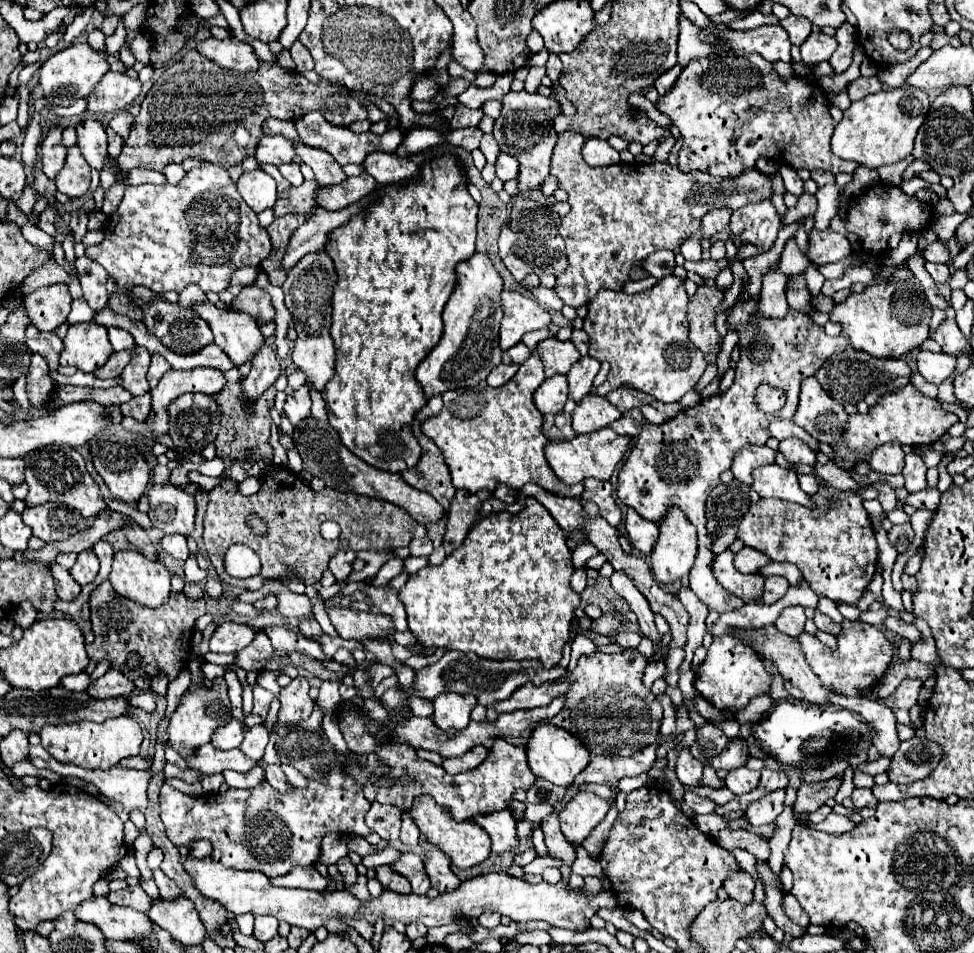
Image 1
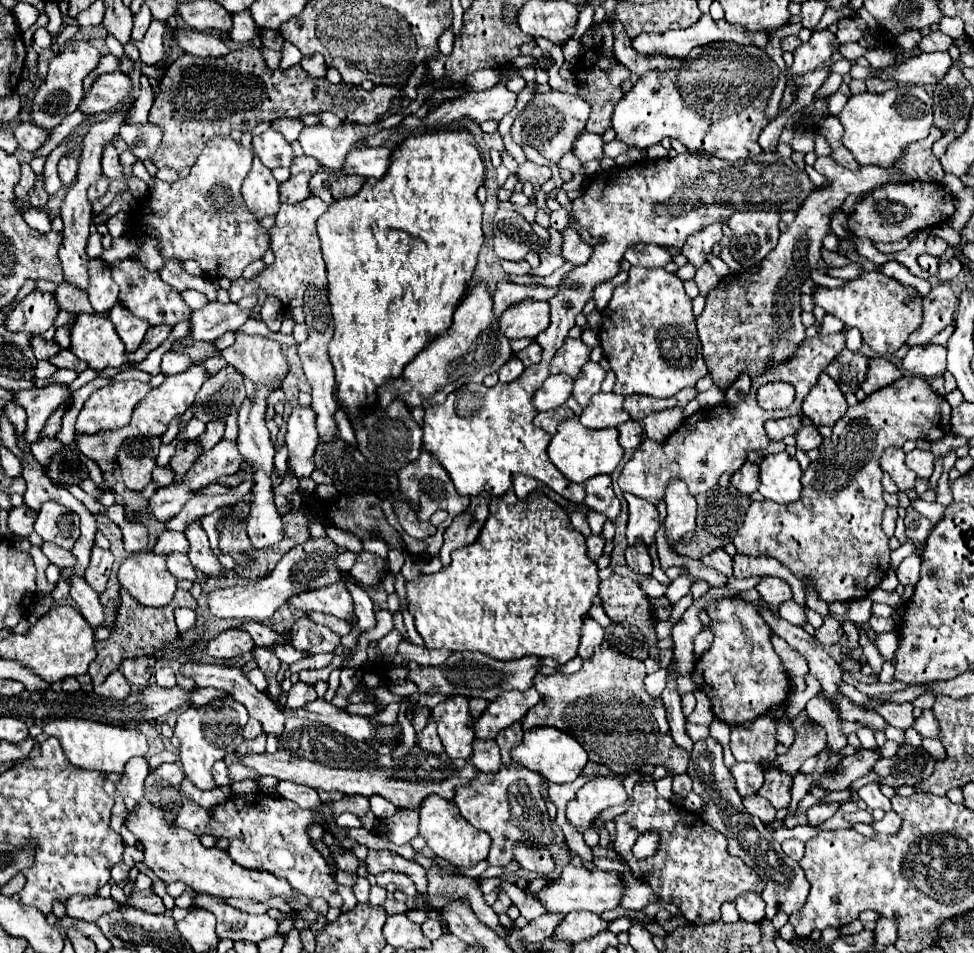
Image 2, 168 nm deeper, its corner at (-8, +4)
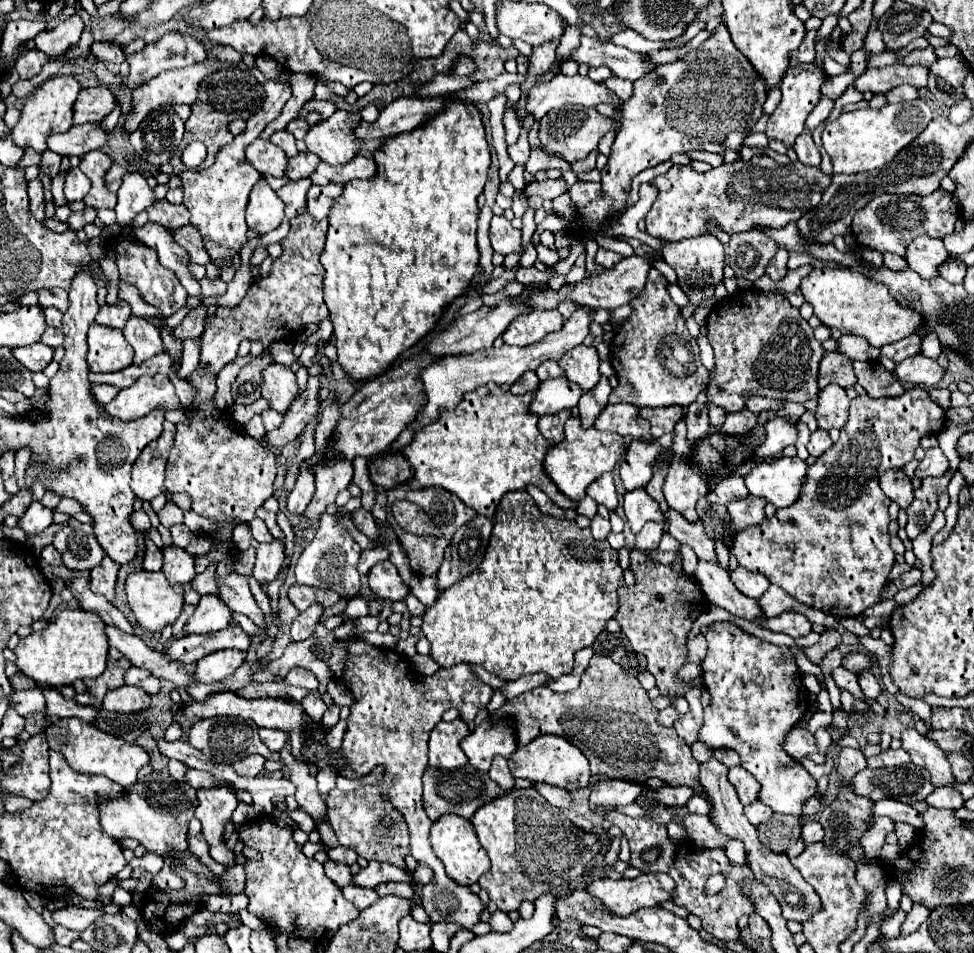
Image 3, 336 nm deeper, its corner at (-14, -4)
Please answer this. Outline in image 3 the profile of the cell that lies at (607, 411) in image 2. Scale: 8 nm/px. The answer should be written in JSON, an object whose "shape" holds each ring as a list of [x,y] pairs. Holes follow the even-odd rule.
{"shape":[[[608,404],[598,414],[594,428],[602,432],[616,432],[624,438],[630,436],[630,440],[650,436],[650,424],[638,416],[638,408],[634,408],[634,404]]]}

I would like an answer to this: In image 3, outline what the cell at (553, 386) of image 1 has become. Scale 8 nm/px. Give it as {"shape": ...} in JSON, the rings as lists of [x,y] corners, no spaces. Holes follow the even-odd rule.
{"shape":[[[566,378],[546,380],[546,382],[540,382],[538,392],[530,404],[530,412],[538,416],[552,416],[552,414],[558,414],[560,410],[574,408],[580,396],[582,396],[582,388],[578,388],[578,384]]]}

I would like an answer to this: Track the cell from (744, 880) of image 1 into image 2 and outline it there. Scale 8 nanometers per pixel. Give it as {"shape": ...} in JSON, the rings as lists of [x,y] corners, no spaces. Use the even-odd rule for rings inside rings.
{"shape":[[[744,892],[744,896],[736,900],[736,910],[746,922],[760,922],[764,918],[764,902],[760,900],[760,894]]]}

